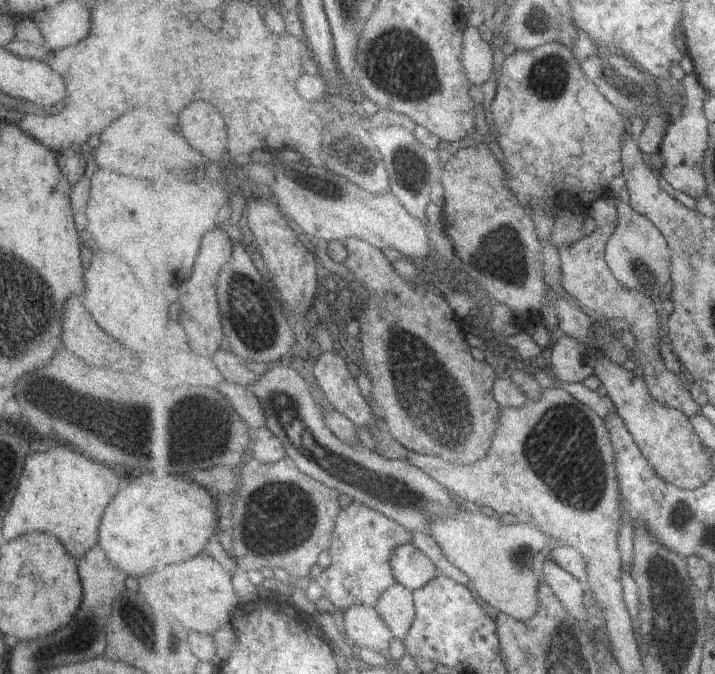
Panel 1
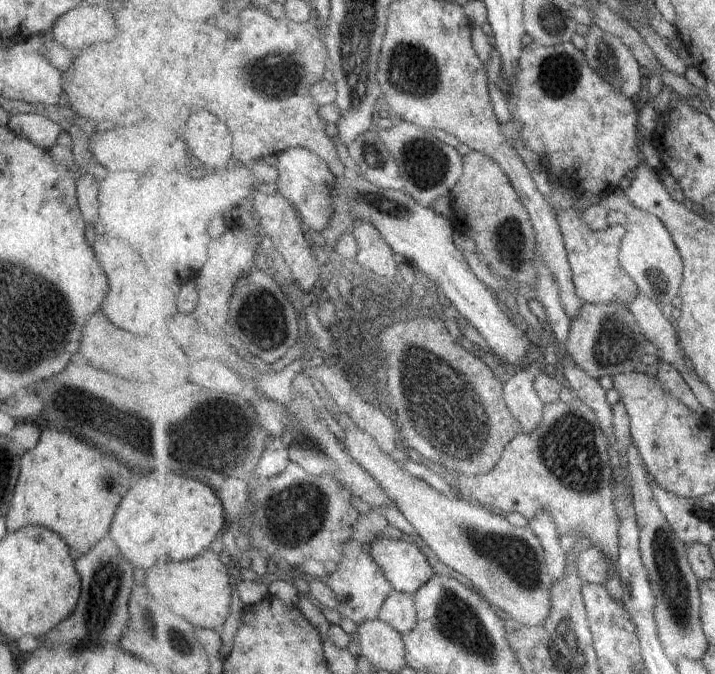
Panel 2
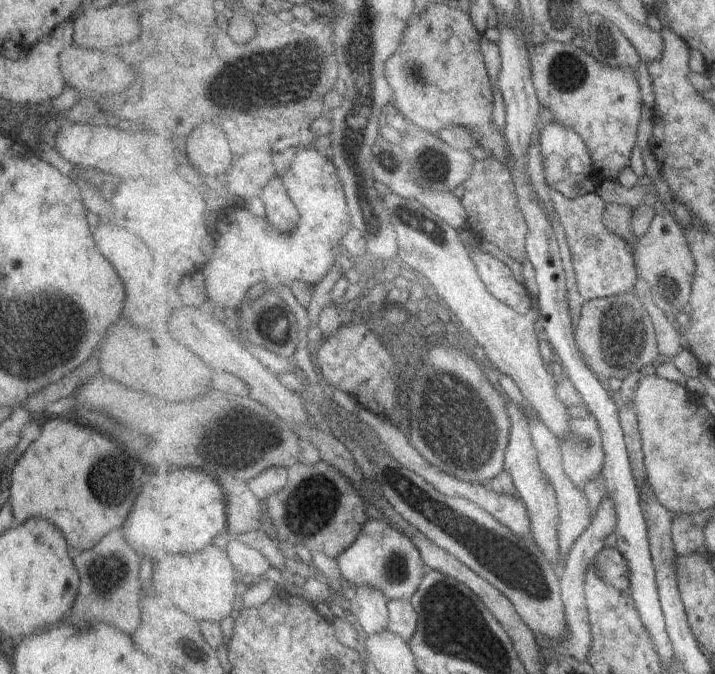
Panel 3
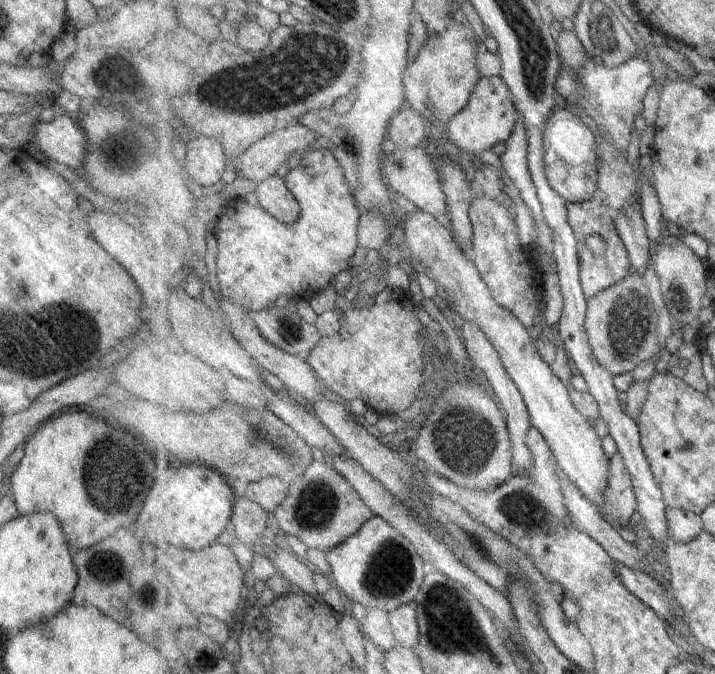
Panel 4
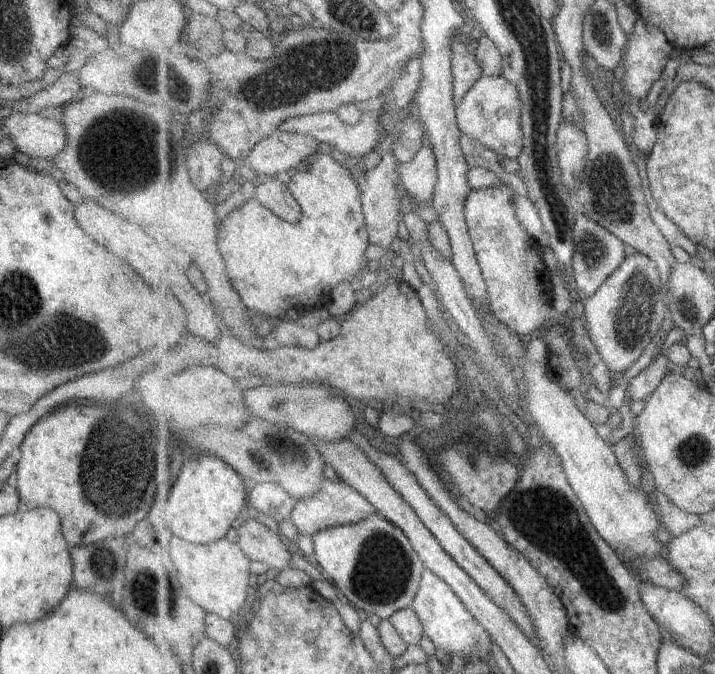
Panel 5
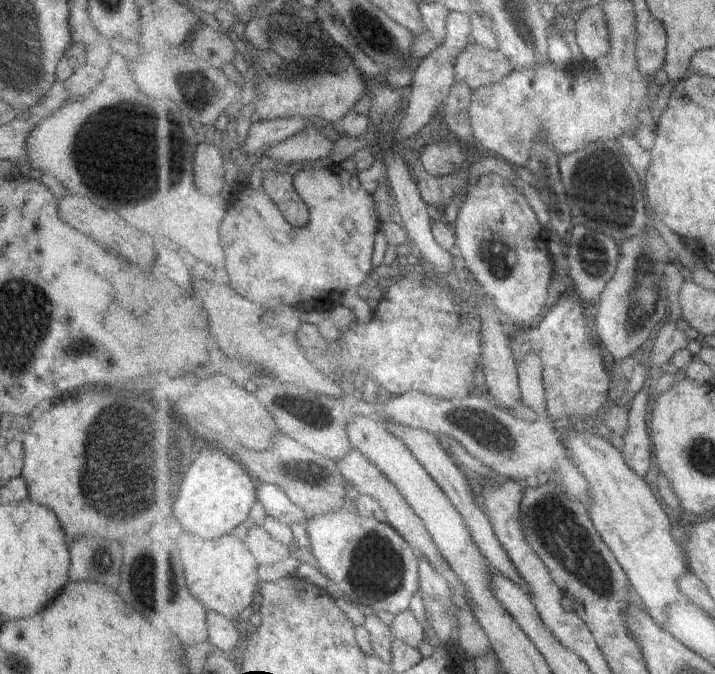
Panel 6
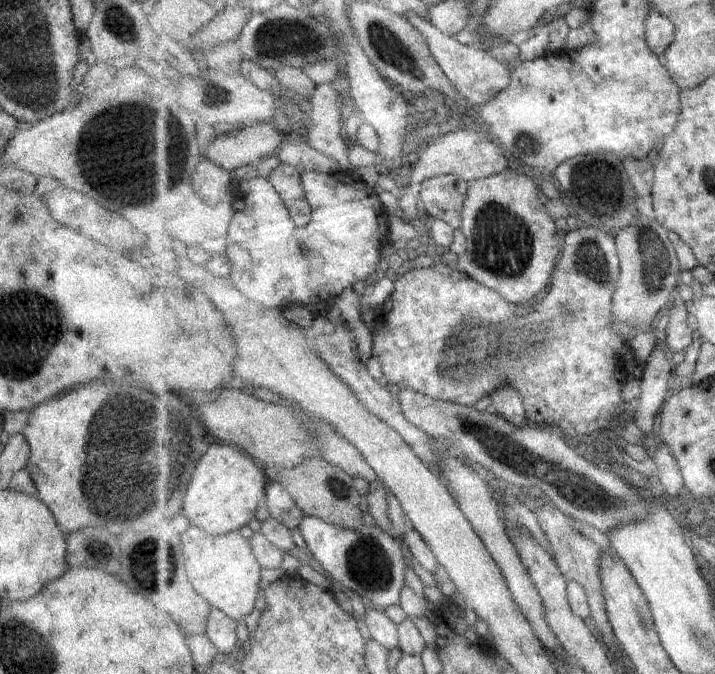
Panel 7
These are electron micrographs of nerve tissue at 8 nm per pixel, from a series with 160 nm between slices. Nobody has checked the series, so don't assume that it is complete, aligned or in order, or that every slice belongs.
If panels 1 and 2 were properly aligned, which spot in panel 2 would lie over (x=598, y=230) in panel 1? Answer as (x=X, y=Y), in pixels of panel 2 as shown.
(x=598, y=230)

